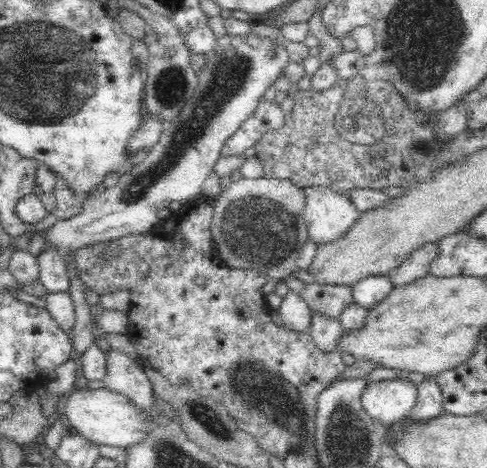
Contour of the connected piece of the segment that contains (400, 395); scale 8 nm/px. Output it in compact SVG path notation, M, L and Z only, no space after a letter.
M408 379L371 381L361 394L363 409L388 428L406 416L417 400L417 386Z

